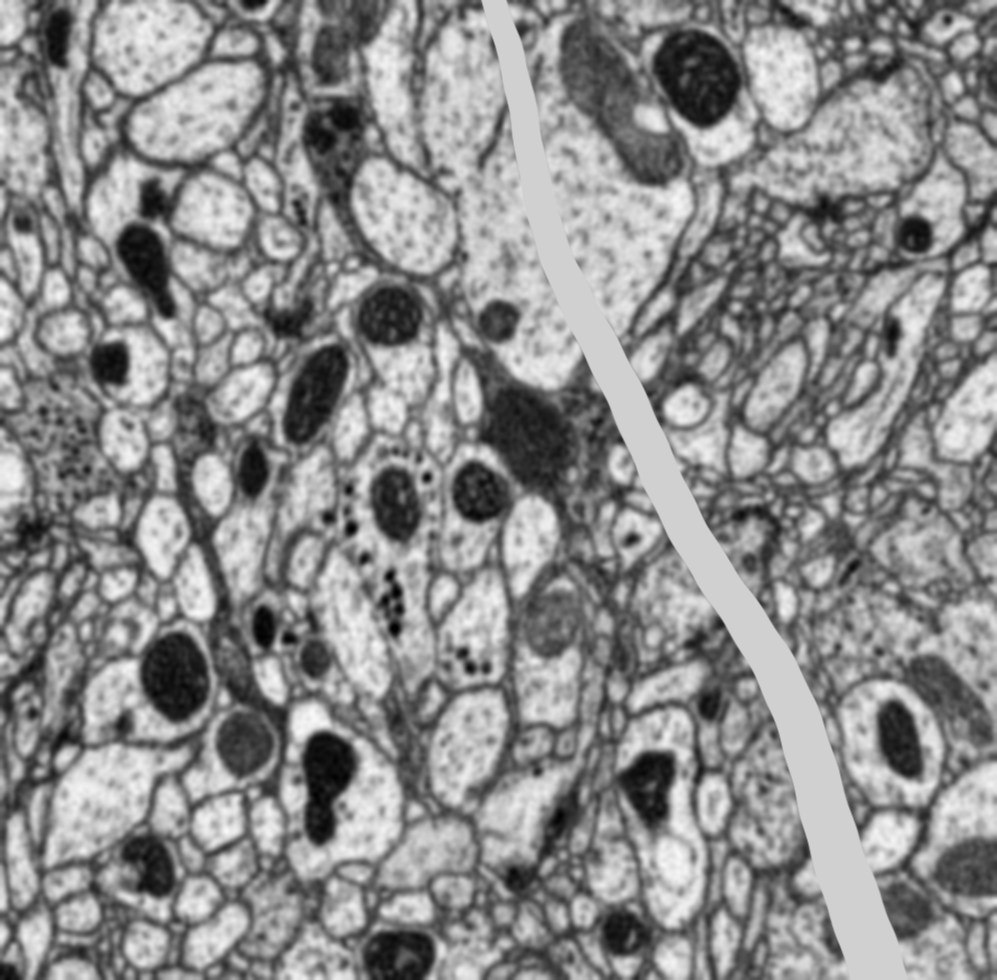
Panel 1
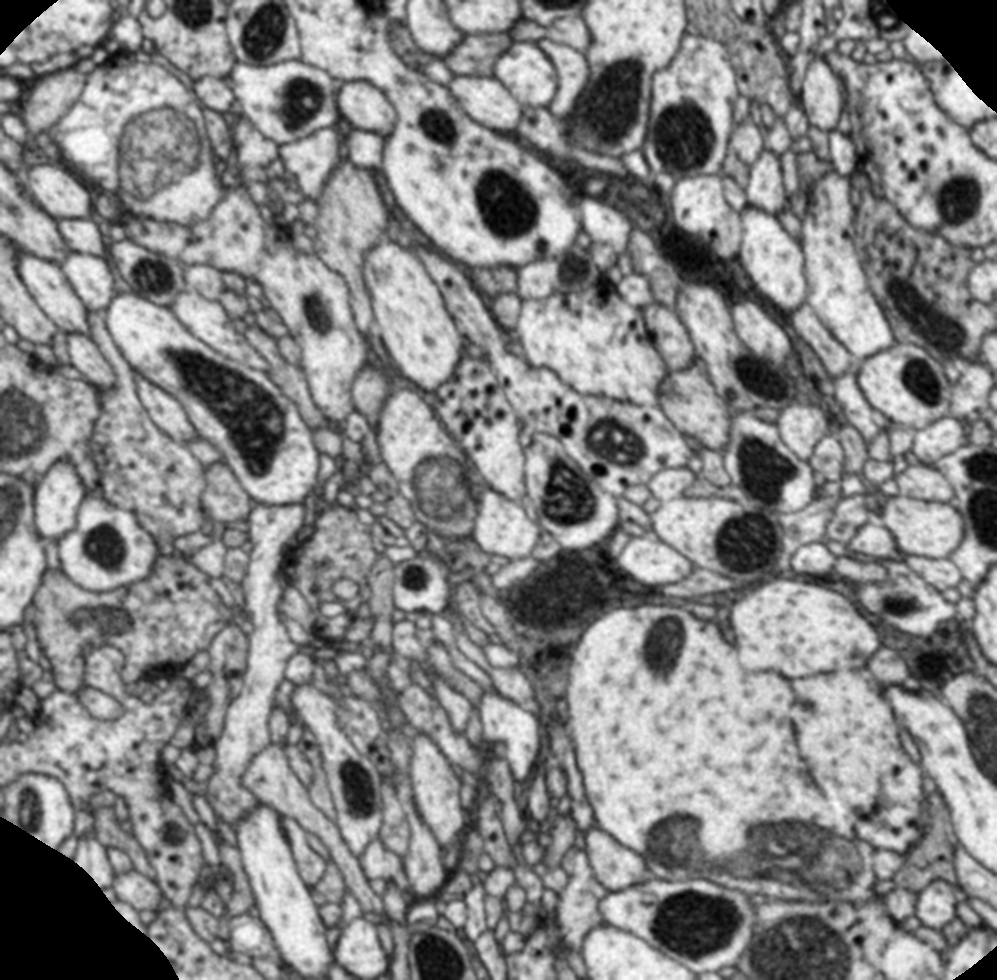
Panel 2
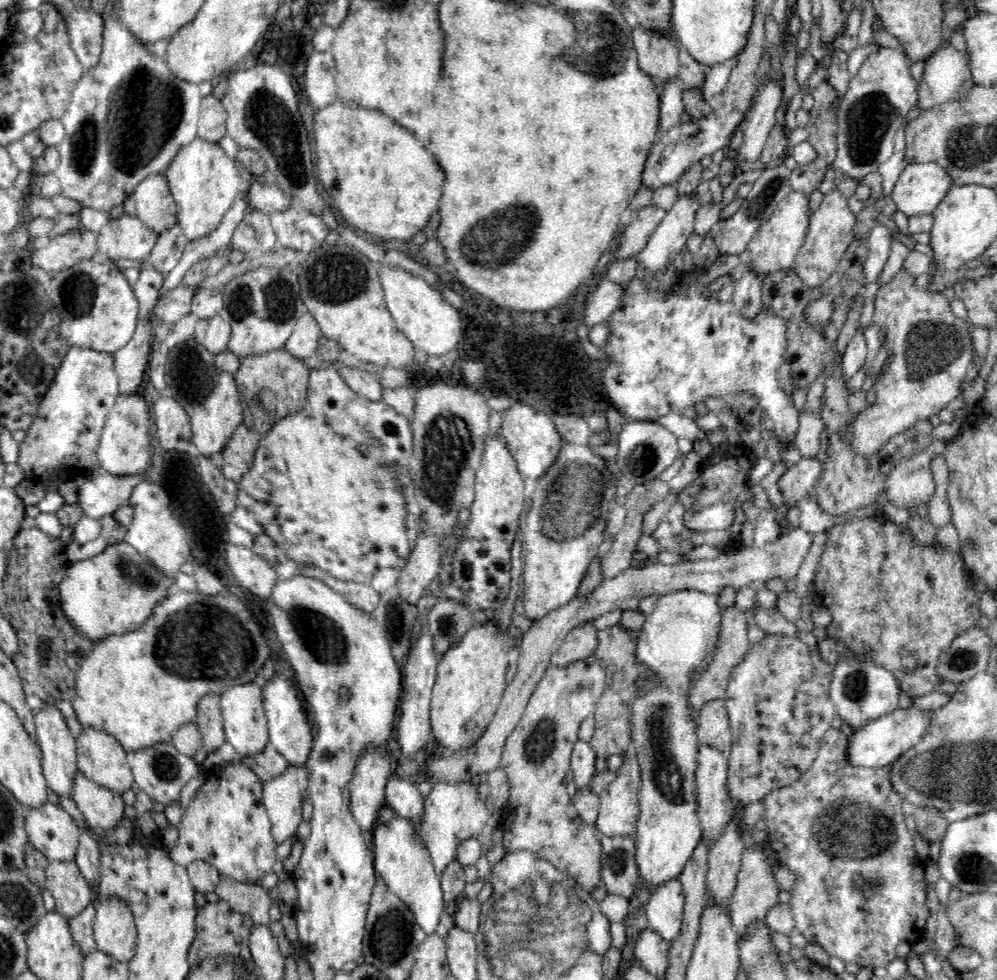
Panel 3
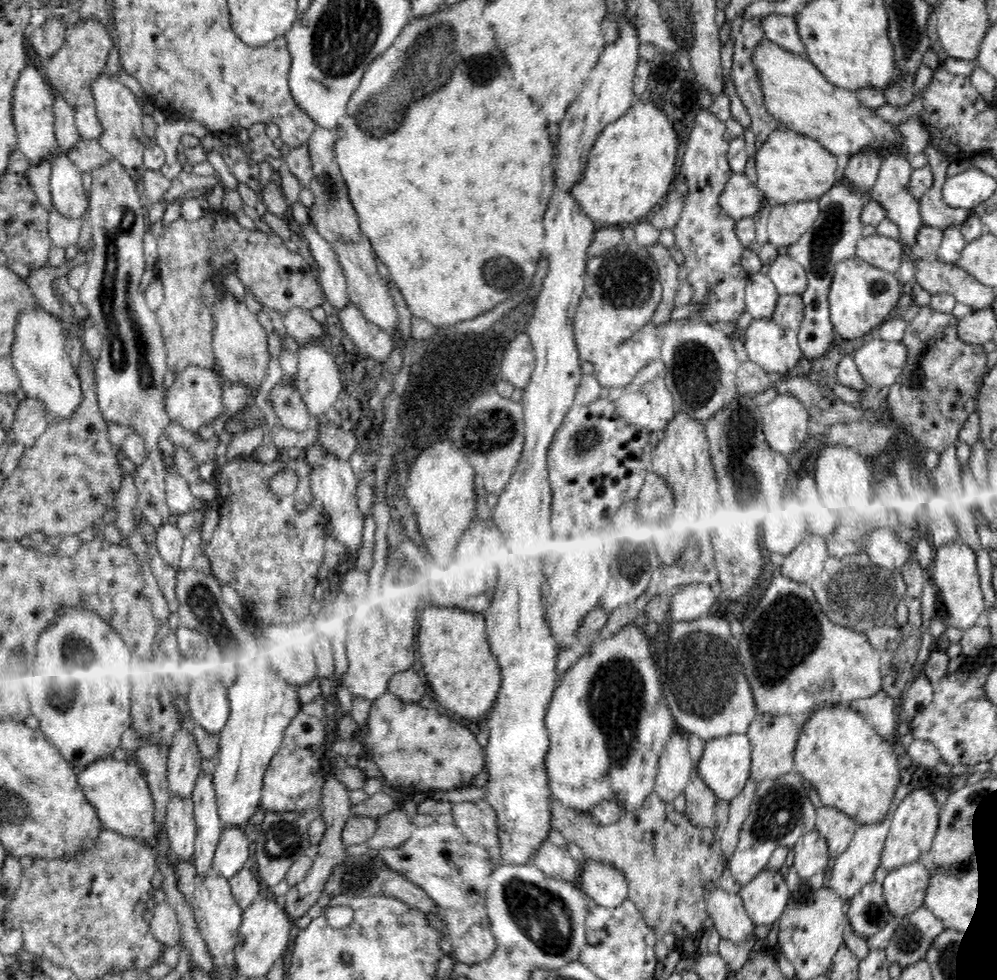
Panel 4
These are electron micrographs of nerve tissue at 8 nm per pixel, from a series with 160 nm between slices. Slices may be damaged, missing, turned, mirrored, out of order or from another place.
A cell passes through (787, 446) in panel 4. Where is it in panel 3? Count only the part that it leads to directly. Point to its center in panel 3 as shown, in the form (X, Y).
(172, 424)

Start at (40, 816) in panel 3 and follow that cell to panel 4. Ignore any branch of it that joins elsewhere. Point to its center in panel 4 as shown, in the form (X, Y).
(905, 888)

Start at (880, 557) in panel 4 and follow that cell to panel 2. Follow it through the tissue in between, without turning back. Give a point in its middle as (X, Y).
(765, 185)

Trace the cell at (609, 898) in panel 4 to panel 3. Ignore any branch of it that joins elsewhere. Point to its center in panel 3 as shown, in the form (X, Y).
(368, 787)

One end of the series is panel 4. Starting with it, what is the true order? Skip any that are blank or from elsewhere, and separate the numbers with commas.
4, 1, 2, 3

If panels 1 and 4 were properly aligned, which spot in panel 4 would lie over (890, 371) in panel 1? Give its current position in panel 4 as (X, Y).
(121, 288)

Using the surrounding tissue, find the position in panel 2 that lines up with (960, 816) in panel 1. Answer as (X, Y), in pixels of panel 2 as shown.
(32, 538)

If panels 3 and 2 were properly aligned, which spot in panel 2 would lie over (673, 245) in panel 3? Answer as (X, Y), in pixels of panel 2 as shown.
(511, 760)

